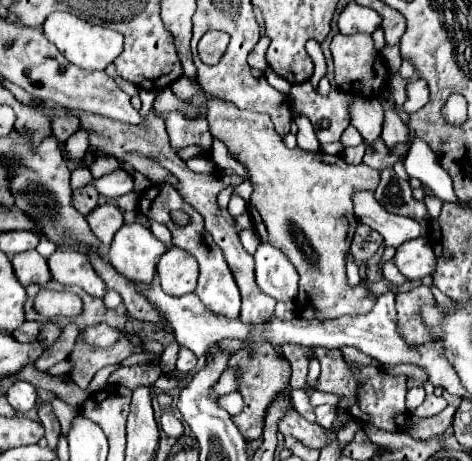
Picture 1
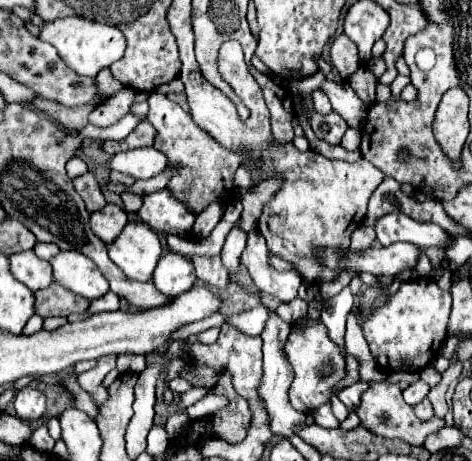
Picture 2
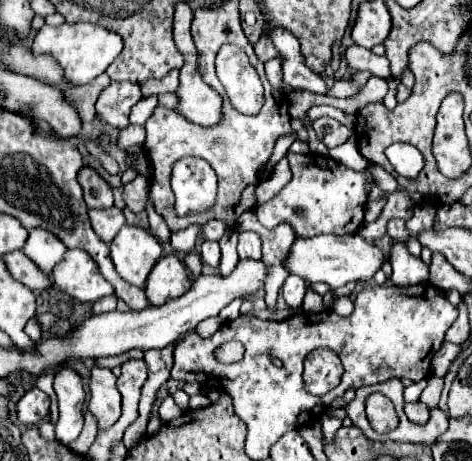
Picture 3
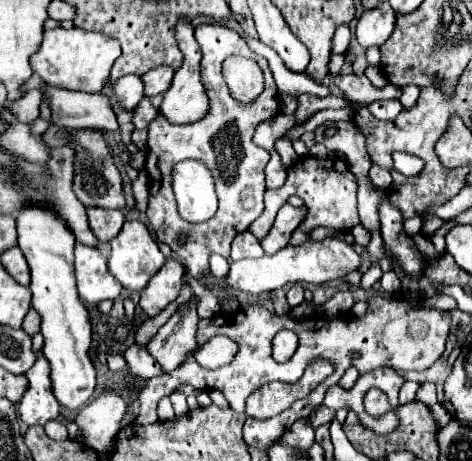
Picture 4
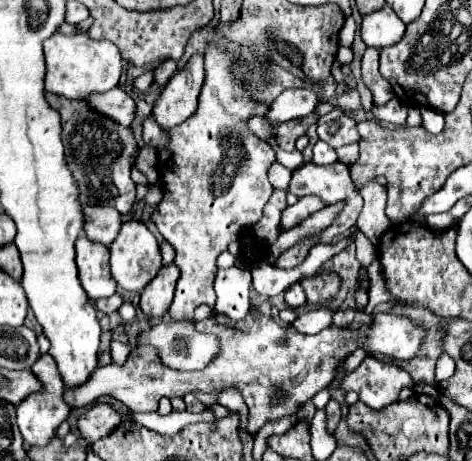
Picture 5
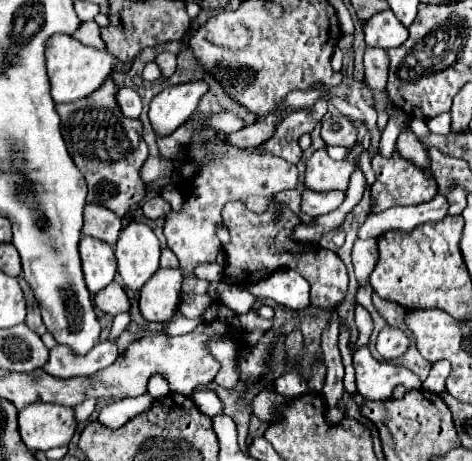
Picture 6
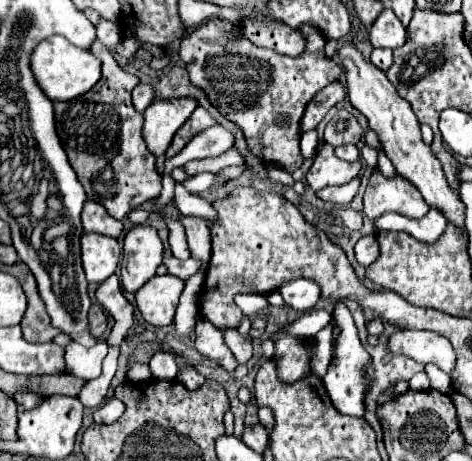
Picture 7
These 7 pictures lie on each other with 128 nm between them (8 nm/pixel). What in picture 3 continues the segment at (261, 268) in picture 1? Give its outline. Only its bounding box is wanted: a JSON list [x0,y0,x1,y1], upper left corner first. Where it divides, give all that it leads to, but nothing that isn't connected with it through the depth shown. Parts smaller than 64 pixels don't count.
[238,232,306,308]

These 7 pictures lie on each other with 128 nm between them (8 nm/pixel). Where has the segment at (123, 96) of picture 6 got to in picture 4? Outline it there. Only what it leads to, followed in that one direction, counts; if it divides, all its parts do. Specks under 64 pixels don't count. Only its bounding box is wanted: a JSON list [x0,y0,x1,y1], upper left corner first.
[48,86,118,132]

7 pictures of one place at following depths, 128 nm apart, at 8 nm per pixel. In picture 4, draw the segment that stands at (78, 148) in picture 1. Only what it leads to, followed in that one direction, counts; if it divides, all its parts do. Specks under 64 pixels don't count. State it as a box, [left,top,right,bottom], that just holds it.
[114,76,144,108]

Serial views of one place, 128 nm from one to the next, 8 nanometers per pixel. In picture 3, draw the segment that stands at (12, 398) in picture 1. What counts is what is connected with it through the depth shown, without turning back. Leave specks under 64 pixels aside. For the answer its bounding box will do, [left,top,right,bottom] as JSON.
[16,388,50,424]

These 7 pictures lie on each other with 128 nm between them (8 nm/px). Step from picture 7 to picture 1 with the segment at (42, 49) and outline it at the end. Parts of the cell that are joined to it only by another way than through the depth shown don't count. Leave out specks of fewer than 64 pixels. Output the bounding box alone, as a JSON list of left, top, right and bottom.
[44,12,124,70]

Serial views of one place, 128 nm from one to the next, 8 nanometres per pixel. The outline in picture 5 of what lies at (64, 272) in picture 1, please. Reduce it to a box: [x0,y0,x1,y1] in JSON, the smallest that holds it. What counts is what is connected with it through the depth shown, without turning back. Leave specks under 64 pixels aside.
[76,234,116,300]

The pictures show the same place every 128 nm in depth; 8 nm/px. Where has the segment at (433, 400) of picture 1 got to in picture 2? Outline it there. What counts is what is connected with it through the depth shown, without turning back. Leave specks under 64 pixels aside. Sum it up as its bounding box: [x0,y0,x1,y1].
[414,398,434,420]

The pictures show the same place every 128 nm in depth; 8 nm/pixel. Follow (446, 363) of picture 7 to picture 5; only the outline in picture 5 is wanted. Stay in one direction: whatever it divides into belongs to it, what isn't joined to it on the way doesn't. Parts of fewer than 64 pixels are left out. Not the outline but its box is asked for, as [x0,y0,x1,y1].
[62,314,424,434]

